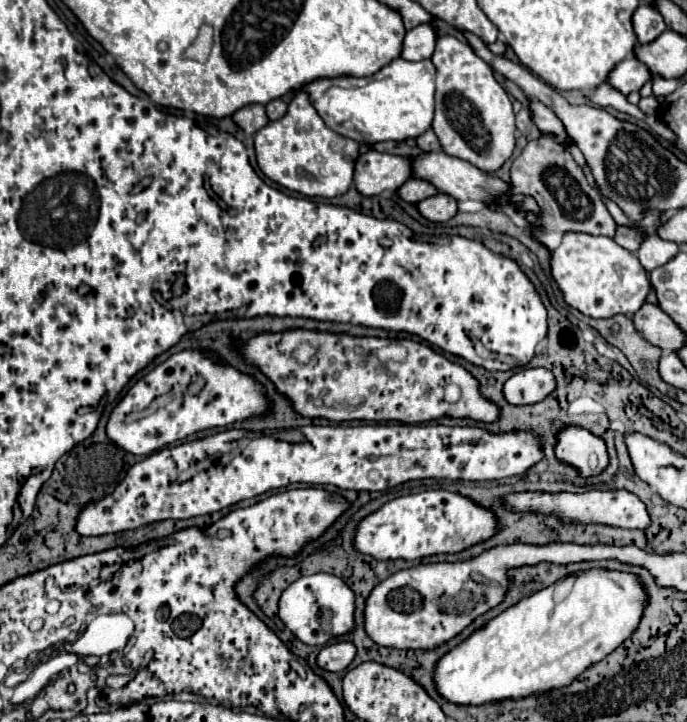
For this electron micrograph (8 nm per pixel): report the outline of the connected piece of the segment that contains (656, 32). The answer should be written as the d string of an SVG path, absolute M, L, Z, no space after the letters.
M641 3L637 11L633 13L633 27L635 27L639 43L649 43L667 29L661 13L645 3Z

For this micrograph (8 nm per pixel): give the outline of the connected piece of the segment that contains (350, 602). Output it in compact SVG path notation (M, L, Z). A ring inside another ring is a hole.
M329 573L301 577L283 591L279 599L279 617L299 641L307 645L325 645L335 637L355 631L355 593L343 579Z

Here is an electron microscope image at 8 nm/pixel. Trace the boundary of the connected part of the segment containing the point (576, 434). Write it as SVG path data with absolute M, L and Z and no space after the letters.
M565 425L555 437L557 461L577 469L581 477L595 477L607 469L609 453L601 437L577 425Z

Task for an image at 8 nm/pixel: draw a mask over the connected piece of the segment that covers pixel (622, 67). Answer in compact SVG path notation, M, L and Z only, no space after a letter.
M629 57L613 67L613 71L607 77L607 83L615 91L629 95L631 91L639 91L643 83L649 79L651 79L651 73L645 69L645 65L641 65L641 61L637 61L635 57Z

